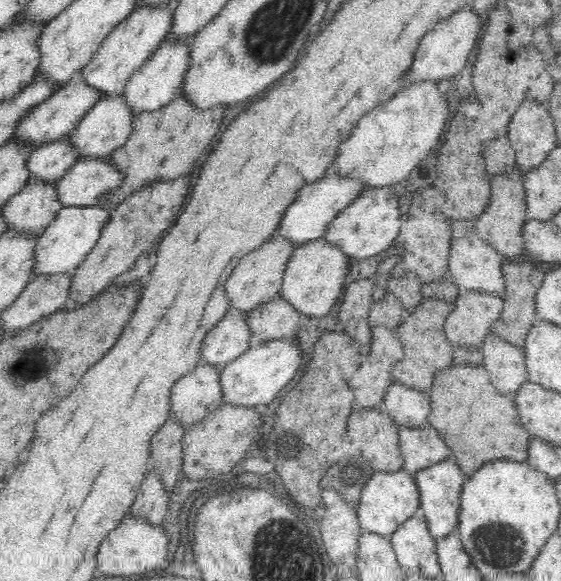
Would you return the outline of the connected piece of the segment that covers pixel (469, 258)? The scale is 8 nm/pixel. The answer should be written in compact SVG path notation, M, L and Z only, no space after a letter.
M464 236L450 240L450 252L448 256L448 269L446 278L449 283L463 290L472 290L495 296L503 296L505 293L505 280L501 271L502 256L492 247L487 240Z

